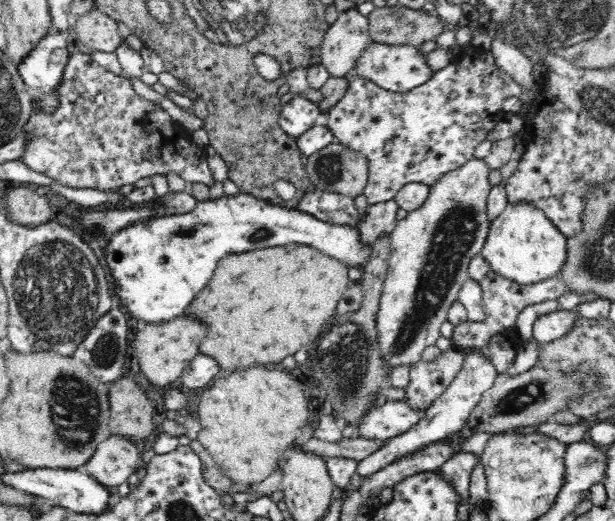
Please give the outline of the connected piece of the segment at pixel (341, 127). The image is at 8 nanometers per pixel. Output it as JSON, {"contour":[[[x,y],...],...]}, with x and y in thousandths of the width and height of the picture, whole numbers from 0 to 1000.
{"contour":[[[761,86],[761,109],[743,109],[738,119],[706,138],[702,152],[689,163],[670,171],[663,180],[637,180],[610,159],[582,144],[561,148],[566,171],[559,188],[530,223],[527,236],[543,255],[550,273],[563,282],[584,290],[600,309],[600,338],[590,372],[598,390],[610,392],[637,384],[646,367],[665,351],[706,351],[724,328],[741,324],[763,305],[771,303],[771,286],[790,259],[803,246],[810,230],[810,217],[820,217],[818,202],[771,202],[771,175],[777,182],[793,186],[790,171],[803,175],[842,175],[849,179],[852,198],[862,200],[870,190],[873,163],[849,165],[836,155],[816,131],[807,125],[807,111],[797,96],[771,94]]]}

